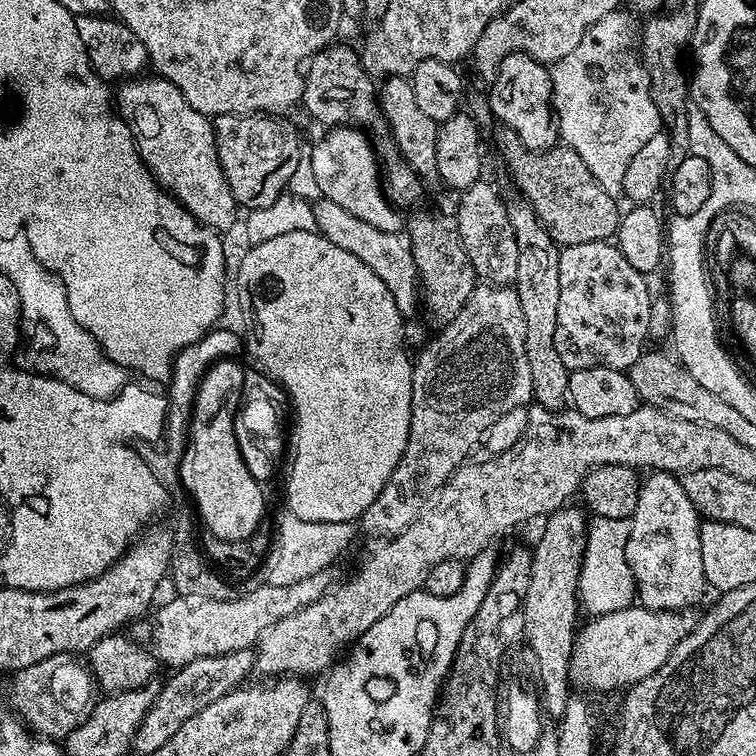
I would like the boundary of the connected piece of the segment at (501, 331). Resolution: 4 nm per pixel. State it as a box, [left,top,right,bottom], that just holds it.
[358,283,532,538]

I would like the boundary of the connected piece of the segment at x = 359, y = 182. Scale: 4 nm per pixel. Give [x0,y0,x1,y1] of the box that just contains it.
[310,126,402,233]

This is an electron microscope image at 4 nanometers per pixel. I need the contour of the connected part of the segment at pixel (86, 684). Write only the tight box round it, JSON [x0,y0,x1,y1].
[7,652,98,742]

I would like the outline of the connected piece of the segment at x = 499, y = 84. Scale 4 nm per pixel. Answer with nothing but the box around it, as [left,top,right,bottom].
[490,52,558,152]

